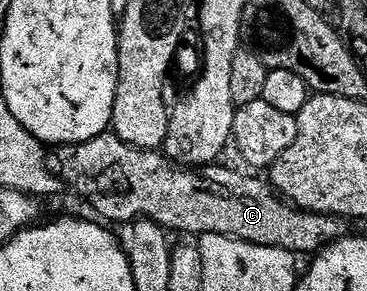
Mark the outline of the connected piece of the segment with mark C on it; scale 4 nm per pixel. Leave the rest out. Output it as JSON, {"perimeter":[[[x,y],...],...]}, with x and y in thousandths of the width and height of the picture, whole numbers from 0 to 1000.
{"perimeter":[[[302,450],[283,454],[267,474],[245,474],[245,488],[223,488],[221,495],[180,495],[150,512],[153,564],[147,550],[147,588],[188,649],[199,646],[218,674],[232,674],[245,698],[262,711],[262,729],[275,759],[297,763],[308,756],[316,770],[346,777],[365,756],[417,756],[450,790],[466,790],[471,801],[493,797],[510,804],[520,784],[548,784],[556,804],[594,804],[597,811],[616,811],[627,825],[657,825],[673,838],[689,842],[703,852],[768,852],[777,869],[809,873],[807,866],[842,866],[858,873],[907,838],[913,825],[929,825],[935,811],[951,808],[954,770],[946,753],[921,742],[891,742],[888,735],[866,735],[864,729],[820,729],[815,715],[777,694],[747,656],[738,629],[728,615],[706,619],[706,601],[678,598],[673,588],[640,591],[632,577],[599,577],[602,570],[567,570],[553,584],[515,584],[501,570],[482,570],[447,533],[436,515],[406,515],[401,509],[360,509],[343,488],[332,488],[332,474],[322,474]]]}

